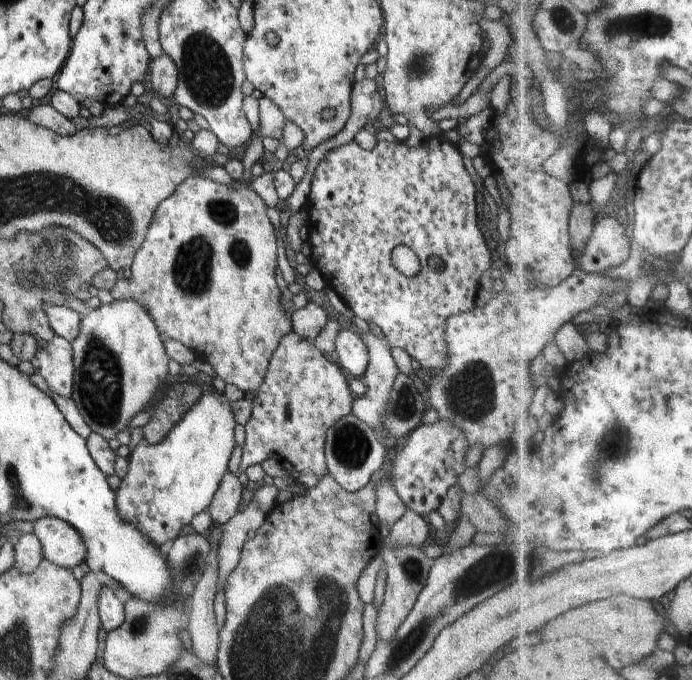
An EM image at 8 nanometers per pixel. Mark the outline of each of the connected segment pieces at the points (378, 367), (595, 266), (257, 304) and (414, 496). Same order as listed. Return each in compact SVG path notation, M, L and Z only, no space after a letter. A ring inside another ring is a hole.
M372 332L360 333L368 350L369 360L366 374L362 380L366 393L352 400L352 414L359 418L368 428L379 435L384 435L382 420L386 412L386 404L390 398L390 389L400 370L394 363L389 343L374 336Z
M612 216L599 217L594 236L588 242L579 268L590 273L603 273L605 270L624 264L630 258L632 248L626 225Z
M259 135L253 137L243 153L244 172L237 181L243 185L241 188L218 183L209 177L188 177L172 196L158 205L146 230L146 238L131 264L131 277L127 281L119 279L111 292L116 302L136 300L154 320L163 342L178 340L197 358L208 362L226 384L236 384L242 392L260 388L270 356L282 337L293 331L291 316L282 310L280 288L276 284L278 233L266 215L264 200L249 186L254 180L251 167L260 161L264 152L262 139Z
M439 420L433 424L421 424L408 436L408 441L389 460L389 482L396 489L400 500L407 509L426 517L437 510L450 487L458 482L458 476L465 469L465 455L470 448L464 432L450 424L448 420Z

